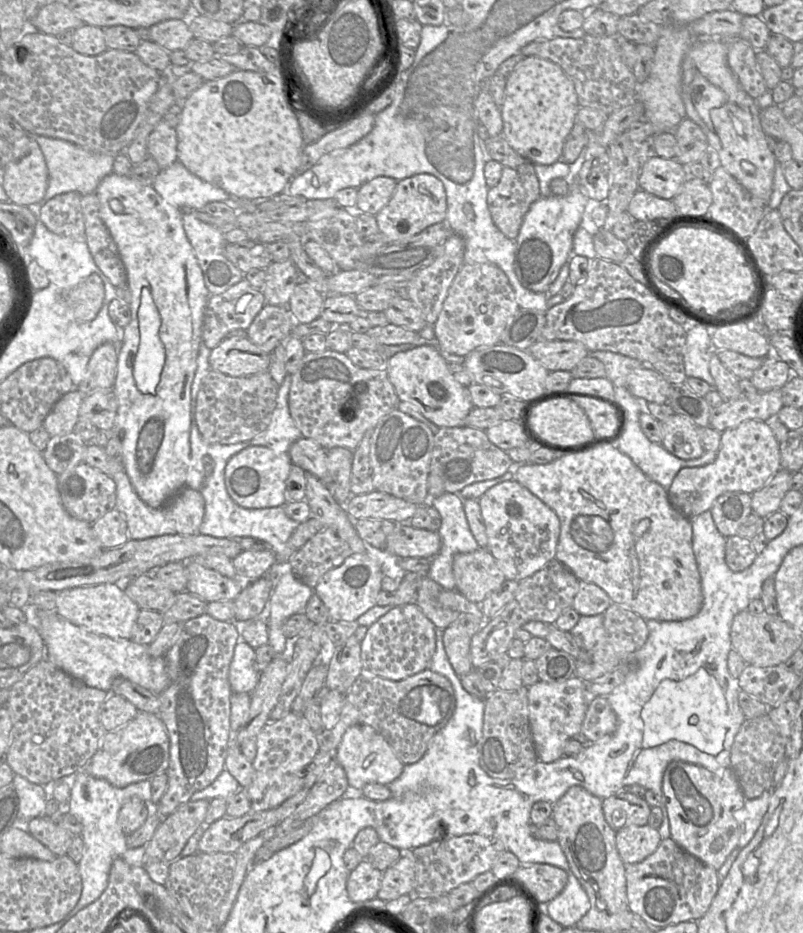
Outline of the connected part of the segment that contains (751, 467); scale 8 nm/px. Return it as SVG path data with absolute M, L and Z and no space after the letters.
M747 420L721 433L720 448L712 463L681 469L668 489L668 496L678 511L692 519L710 510L715 500L726 492L756 492L780 469L780 443L771 427L765 421Z

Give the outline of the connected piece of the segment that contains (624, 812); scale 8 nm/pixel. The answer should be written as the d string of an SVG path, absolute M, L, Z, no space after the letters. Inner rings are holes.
M626 791L603 799L602 809L607 824L615 831L646 825L651 813L651 807L644 798Z

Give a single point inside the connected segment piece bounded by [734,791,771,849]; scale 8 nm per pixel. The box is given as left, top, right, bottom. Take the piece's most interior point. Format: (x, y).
(750, 816)

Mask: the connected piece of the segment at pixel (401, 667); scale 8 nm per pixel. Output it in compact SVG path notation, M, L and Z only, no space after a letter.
M416 602L391 609L368 627L361 641L363 673L400 681L430 668L436 650L435 629Z

